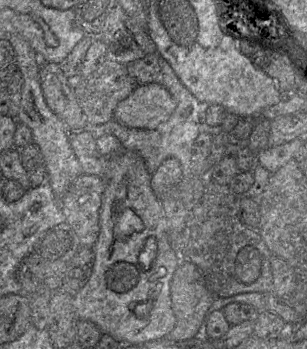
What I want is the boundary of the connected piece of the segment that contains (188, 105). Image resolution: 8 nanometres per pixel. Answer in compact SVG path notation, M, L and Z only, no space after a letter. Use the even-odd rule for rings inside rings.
M160 58L160 73L158 83L163 85L171 94L176 107L170 118L154 130L137 129L123 126L112 119L104 124L90 127L94 137L106 134L115 136L126 151L137 153L145 162L150 175L158 169L167 158L176 158L183 169L183 175L189 174L192 146L200 133L208 133L211 136L223 133L221 126L210 126L206 122L206 111L210 106L206 102L198 100L179 80L171 66L163 58Z

